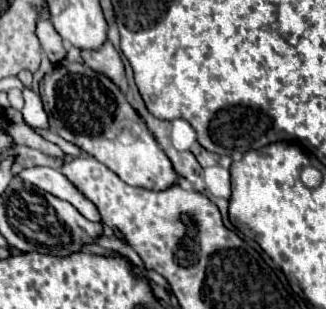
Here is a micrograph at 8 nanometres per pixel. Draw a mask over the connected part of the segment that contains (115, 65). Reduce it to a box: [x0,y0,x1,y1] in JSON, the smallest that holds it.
[81,40,127,92]

